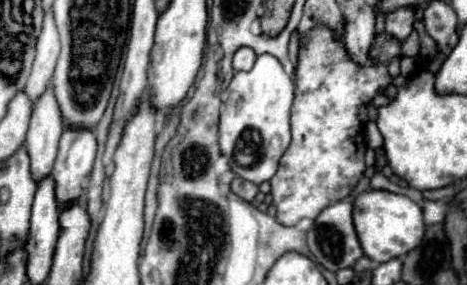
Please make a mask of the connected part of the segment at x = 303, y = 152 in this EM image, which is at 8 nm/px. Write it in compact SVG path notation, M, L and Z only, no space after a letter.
M326 24L314 26L306 34L306 42L300 46L298 64L296 64L296 98L292 106L292 142L284 156L280 158L278 172L272 176L272 202L276 206L276 220L286 226L298 224L302 218L312 218L322 212L322 208L330 206L332 202L344 200L350 196L362 174L366 172L364 154L366 154L366 140L364 140L364 126L360 122L360 108L368 106L386 86L390 86L392 78L388 74L388 62L400 56L402 42L386 32L376 34L374 42L368 52L368 60L358 64L350 58L344 42L336 38L336 32Z

